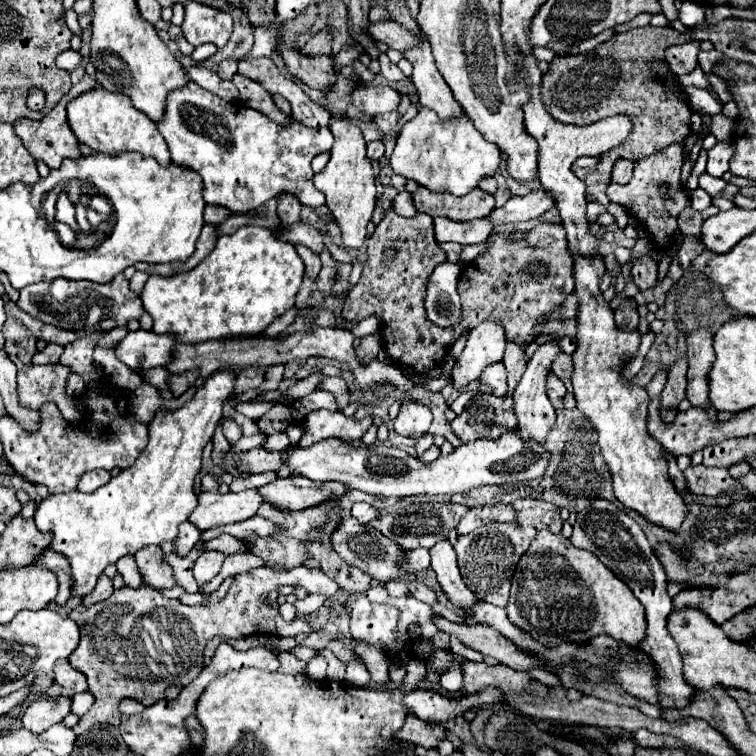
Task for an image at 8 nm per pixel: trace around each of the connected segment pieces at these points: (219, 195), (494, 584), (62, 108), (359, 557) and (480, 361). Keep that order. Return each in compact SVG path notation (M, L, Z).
M190 81L168 97L166 115L158 123L158 131L168 143L172 161L202 177L206 205L248 213L284 193L298 197L304 207L316 209L324 205L324 193L312 183L310 161L318 153L332 149L334 137L328 127L310 129L302 123L282 127L260 111L242 103L228 103Z
M524 498L513 502L516 509L516 519L510 523L490 523L482 531L476 533L476 537L458 537L458 543L454 545L454 551L458 555L458 567L464 583L468 589L486 603L506 607L508 603L508 591L510 591L510 579L514 575L518 559L526 553L530 547L530 541L536 537L540 529L548 529L552 533L560 533L562 519L558 507L546 501Z
M70 95L60 99L44 121L20 119L14 123L14 131L24 141L28 153L36 161L44 161L50 169L60 167L64 159L82 157L80 143L66 121L66 105L70 99Z
M348 517L348 519L342 519L338 523L338 527L334 529L334 533L330 535L330 541L332 541L332 547L334 551L346 561L346 563L352 563L354 567L362 569L364 573L372 575L374 579L386 583L390 579L398 579L400 573L402 573L402 567L398 565L398 561L402 559L402 549L392 543L388 537L384 537L382 533L366 527L366 525L360 525L354 517Z
M484 321L472 329L464 351L460 357L456 357L456 363L452 367L452 387L464 389L472 381L478 381L488 365L502 361L504 347L506 337L500 323Z

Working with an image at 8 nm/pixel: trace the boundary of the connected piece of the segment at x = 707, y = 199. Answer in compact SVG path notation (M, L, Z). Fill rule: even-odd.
M696 189L696 191L692 193L692 207L698 212L708 208L712 204L711 201L712 197L703 189Z

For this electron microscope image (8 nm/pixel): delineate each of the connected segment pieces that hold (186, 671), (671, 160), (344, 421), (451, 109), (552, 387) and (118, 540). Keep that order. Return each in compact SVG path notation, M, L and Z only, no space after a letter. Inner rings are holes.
M296 567L292 571L274 571L274 569L250 569L236 575L235 583L230 587L228 595L212 603L210 607L202 605L182 605L180 601L172 601L162 597L156 589L142 585L140 589L122 587L112 593L104 603L96 603L92 607L76 607L70 611L70 619L74 619L80 627L80 645L68 657L70 665L76 671L82 671L88 681L88 691L94 695L94 705L83 715L72 728L77 736L87 733L96 723L120 725L118 705L122 699L136 699L142 705L154 705L164 699L164 691L170 685L188 685L202 671L202 651L208 639L212 637L248 637L248 635L278 635L278 637L296 637L300 633L312 633L312 627L304 617L296 617L294 621L284 621L278 609L268 607L260 601L266 599L270 591L280 585L299 585L310 594L320 593L333 596L338 584L327 577L323 571L308 571L306 567ZM174 641L174 647L164 647L160 643ZM158 663L172 663L172 673L162 673Z
M670 145L664 151L650 155L648 159L640 159L634 163L634 175L632 175L630 183L626 183L626 185L610 183L610 187L608 187L610 201L622 205L630 217L642 221L646 225L646 231L650 233L650 237L656 241L656 245L660 245L660 249L666 247L676 233L676 229L670 229L668 223L676 223L678 213L690 205L690 199L684 195L684 187L680 185L682 151L684 151L684 147ZM662 185L668 187L668 195L660 195Z
M324 409L312 411L304 419L304 435L300 439L300 447L310 447L328 437L360 439L370 425L372 417L356 421L340 411L324 411Z
M422 35L422 43L414 49L408 49L404 57L414 65L412 83L418 89L420 105L436 111L440 119L458 119L458 115L464 111L456 103L444 77L438 73L430 51L430 43L426 41L426 37Z
M550 373L550 375L548 375L548 383L546 383L546 387L548 387L548 397L550 397L554 409L562 409L564 395L566 395L566 387L564 387L564 383L562 383L554 373Z
M214 373L182 409L172 413L158 411L150 423L152 435L146 449L130 469L120 471L108 485L94 493L70 491L68 495L48 495L38 505L34 521L42 533L52 533L48 549L62 553L70 563L70 595L90 595L102 571L120 557L136 555L142 547L176 539L178 525L198 505L192 483L200 471L202 449L222 419L222 405L234 391L234 377L234 373Z

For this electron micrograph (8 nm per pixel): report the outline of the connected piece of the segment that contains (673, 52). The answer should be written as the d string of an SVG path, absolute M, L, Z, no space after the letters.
M686 41L682 45L674 45L666 49L666 61L672 69L672 73L680 75L688 75L696 69L698 65L698 51L700 51L700 43L698 41Z

